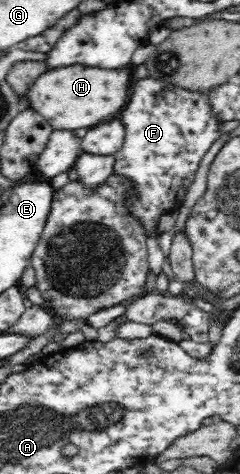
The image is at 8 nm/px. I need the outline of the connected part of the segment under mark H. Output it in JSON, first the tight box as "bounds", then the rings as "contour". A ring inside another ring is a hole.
{"bounds":[26,65,131,130],"contour":[[[83,65],[55,67],[37,77],[26,89],[29,109],[41,113],[53,129],[75,130],[109,121],[127,105],[131,75],[115,69],[93,69]]]}

